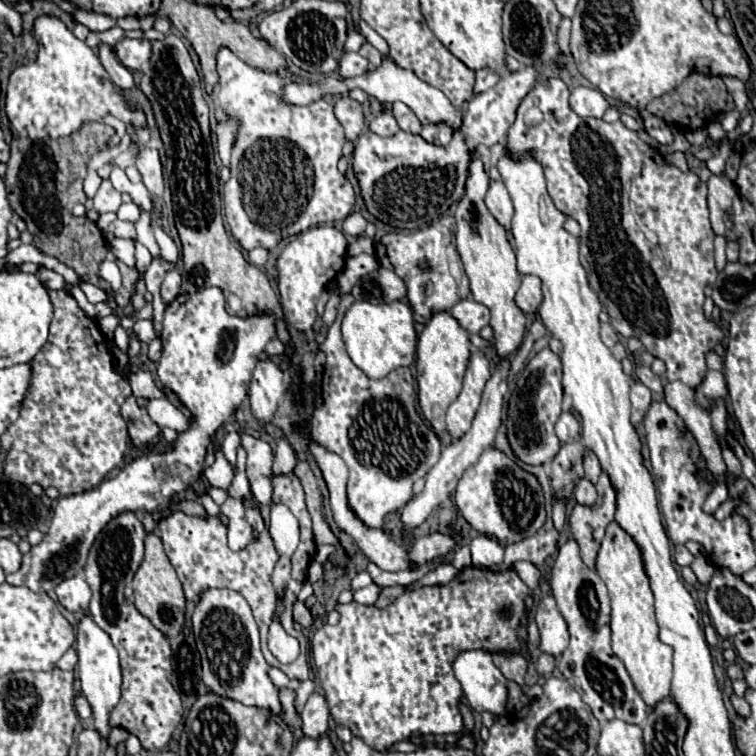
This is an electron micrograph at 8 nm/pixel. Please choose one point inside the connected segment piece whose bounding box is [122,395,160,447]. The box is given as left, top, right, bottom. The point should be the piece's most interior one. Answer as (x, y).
(142, 431)

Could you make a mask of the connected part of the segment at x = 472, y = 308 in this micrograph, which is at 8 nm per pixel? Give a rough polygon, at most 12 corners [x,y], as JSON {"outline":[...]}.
{"outline":[[464,299],[450,315],[468,331],[488,325],[488,309]]}

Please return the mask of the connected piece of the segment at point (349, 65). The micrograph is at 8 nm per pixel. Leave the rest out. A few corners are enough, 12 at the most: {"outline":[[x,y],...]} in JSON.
{"outline":[[344,53],[340,77],[362,75],[368,61],[358,53]]}

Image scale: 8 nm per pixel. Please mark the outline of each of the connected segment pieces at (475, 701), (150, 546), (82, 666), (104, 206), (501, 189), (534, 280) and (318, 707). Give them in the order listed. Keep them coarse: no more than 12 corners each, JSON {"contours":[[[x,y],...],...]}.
{"contours":[[[484,649],[460,651],[454,675],[470,707],[502,715],[506,679]],[[158,535],[132,581],[134,605],[166,637],[186,619],[186,599]],[[92,621],[76,627],[78,679],[94,729],[110,737],[120,701],[116,647]],[[104,179],[92,201],[98,213],[116,213],[122,195]],[[490,181],[486,207],[510,233],[512,201],[502,181]],[[524,275],[516,305],[526,315],[542,303],[542,281]],[[312,693],[302,711],[302,731],[320,739],[328,731],[330,709]]]}

